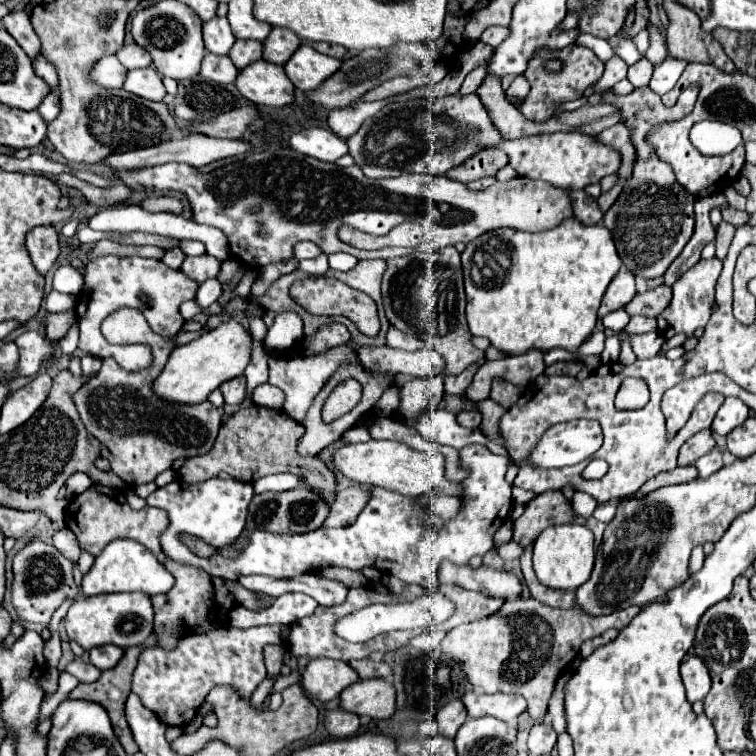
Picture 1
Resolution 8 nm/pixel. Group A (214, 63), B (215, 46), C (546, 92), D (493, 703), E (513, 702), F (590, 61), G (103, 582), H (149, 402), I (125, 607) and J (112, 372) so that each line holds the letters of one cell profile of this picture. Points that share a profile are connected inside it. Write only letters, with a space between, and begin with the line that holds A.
A
B
C F
D E
G
H J
I

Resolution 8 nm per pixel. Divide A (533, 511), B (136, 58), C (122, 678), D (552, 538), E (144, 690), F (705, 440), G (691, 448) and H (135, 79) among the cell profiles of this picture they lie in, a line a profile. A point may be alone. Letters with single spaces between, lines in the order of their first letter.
A
B
C
D
E
F G
H

